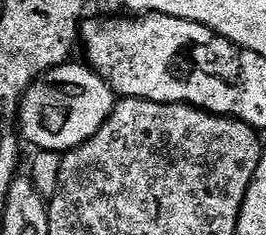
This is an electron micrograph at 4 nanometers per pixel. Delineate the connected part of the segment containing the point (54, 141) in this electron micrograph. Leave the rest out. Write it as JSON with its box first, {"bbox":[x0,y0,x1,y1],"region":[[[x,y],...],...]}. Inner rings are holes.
{"bbox":[16,63,116,154],"region":[[[67,63],[49,69],[36,78],[20,98],[16,125],[23,142],[31,141],[35,150],[47,149],[67,154],[80,147],[105,123],[116,104],[116,94],[110,84],[85,63]]]}

